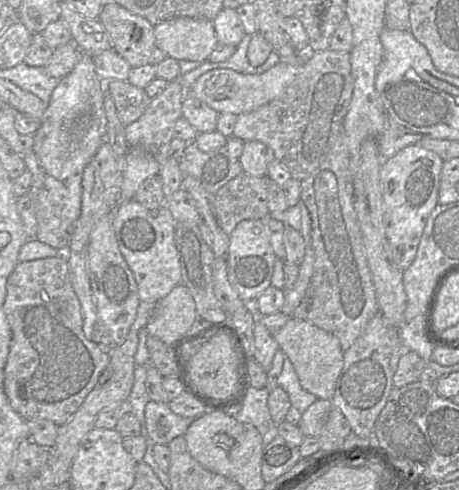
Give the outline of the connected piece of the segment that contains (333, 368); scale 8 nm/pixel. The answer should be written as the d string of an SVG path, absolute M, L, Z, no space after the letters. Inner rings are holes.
M290 318L273 336L280 349L293 364L302 388L318 399L332 400L337 380L344 365L344 352L339 339L307 320L295 318Z

